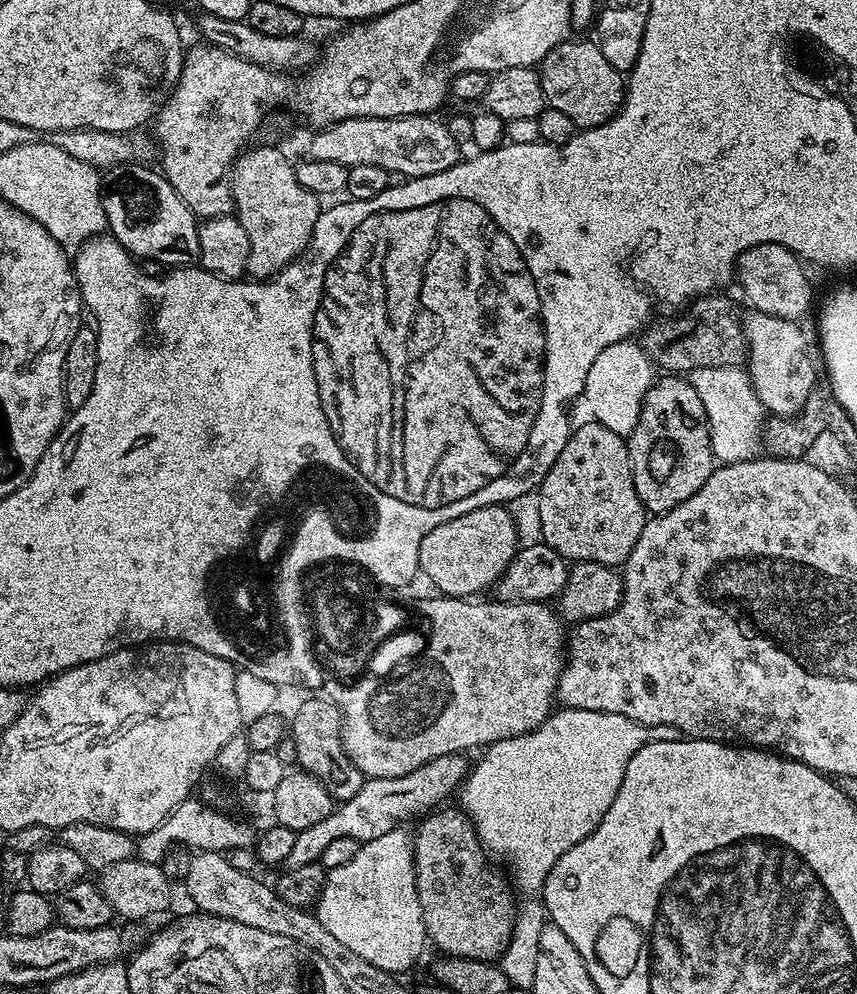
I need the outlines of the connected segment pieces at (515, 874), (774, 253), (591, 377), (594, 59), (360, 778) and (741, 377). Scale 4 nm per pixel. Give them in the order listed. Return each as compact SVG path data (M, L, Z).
M561 707L533 732L487 745L483 749L484 757L471 765L464 783L458 789L458 804L472 821L481 845L491 855L493 852L508 860L508 868L512 871L510 880L515 891L521 897L539 897L554 862L558 862L558 858L562 858L570 846L578 846L582 838L590 835L602 822L606 810L610 810L610 802L614 802L618 786L622 786L630 758L634 758L640 747L652 740L674 742L681 736L682 733L674 726L663 724L649 728L622 714Z
M759 244L746 250L737 261L742 290L755 311L793 320L796 314L813 309L814 292L803 261L781 244Z
M631 339L614 342L614 346L606 346L594 363L590 366L590 374L586 374L586 386L582 397L588 403L591 419L596 420L606 430L614 430L614 434L627 438L638 426L640 411L644 405L646 394L651 390L658 372L651 357L644 352L639 343Z
M569 38L554 50L550 50L550 54L546 54L546 58L538 65L538 71L547 107L562 110L562 114L566 114L566 118L570 118L570 122L574 122L577 129L593 128L606 123L610 117L616 115L624 101L625 77L614 66L610 66L610 62L606 62L599 43L592 41L591 44L588 40Z
M331 699L308 700L290 720L290 739L297 750L296 764L305 772L327 783L333 801L343 802L354 798L362 790L366 777L354 766L352 759L344 753L340 743L340 707Z
M706 366L694 370L690 379L706 410L713 457L720 464L737 464L743 460L757 459L762 452L760 444L762 448L762 425L766 413L758 394L752 389L752 380L747 371L740 366Z

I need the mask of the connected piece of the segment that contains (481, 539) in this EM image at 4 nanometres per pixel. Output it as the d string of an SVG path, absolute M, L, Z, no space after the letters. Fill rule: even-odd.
M504 504L475 508L442 526L434 526L420 547L420 572L428 575L437 593L476 598L493 587L518 551L515 520Z

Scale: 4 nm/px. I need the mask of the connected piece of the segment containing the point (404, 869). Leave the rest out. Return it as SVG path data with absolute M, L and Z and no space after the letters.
M401 826L382 834L382 838L363 841L350 862L327 869L322 894L314 905L318 922L338 942L350 946L354 954L366 958L378 970L393 974L404 974L400 972L414 967L424 952L424 944L426 948L412 853L414 836L406 829Z

